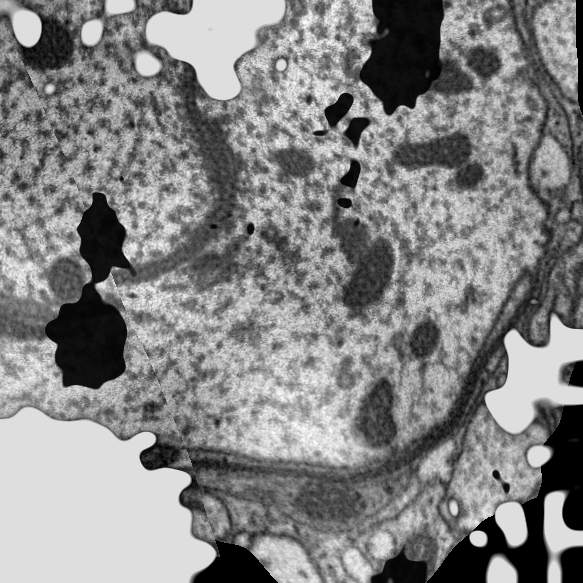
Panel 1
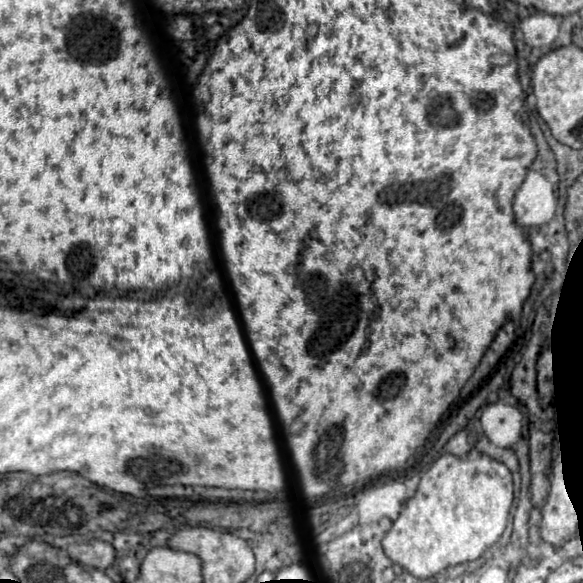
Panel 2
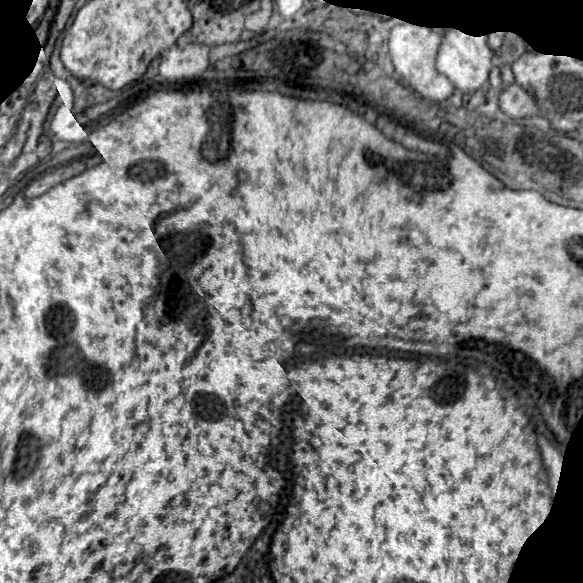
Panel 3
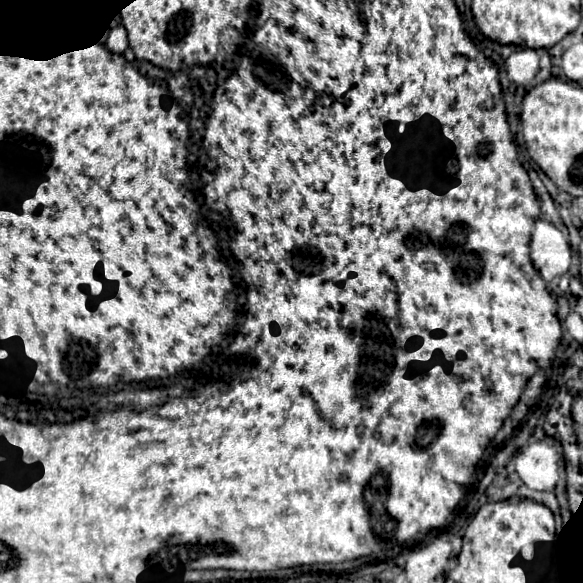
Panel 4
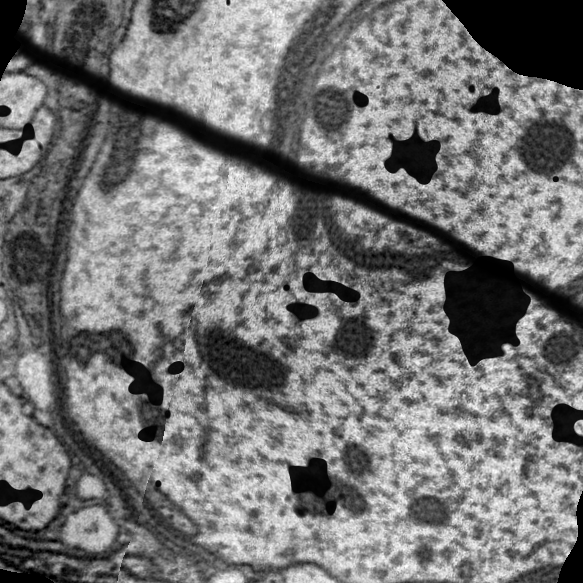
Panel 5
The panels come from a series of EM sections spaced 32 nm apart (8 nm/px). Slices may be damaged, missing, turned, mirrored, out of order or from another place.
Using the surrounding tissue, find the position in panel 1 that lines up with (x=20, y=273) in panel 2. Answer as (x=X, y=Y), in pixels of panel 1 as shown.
(x=10, y=299)

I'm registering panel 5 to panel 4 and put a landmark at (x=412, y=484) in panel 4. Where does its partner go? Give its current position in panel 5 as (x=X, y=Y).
(x=111, y=387)

